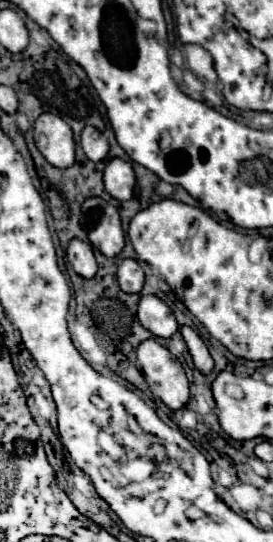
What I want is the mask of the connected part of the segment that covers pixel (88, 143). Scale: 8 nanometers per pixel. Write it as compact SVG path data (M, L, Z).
M84 127L80 145L90 161L104 161L108 155L108 141L96 127Z

